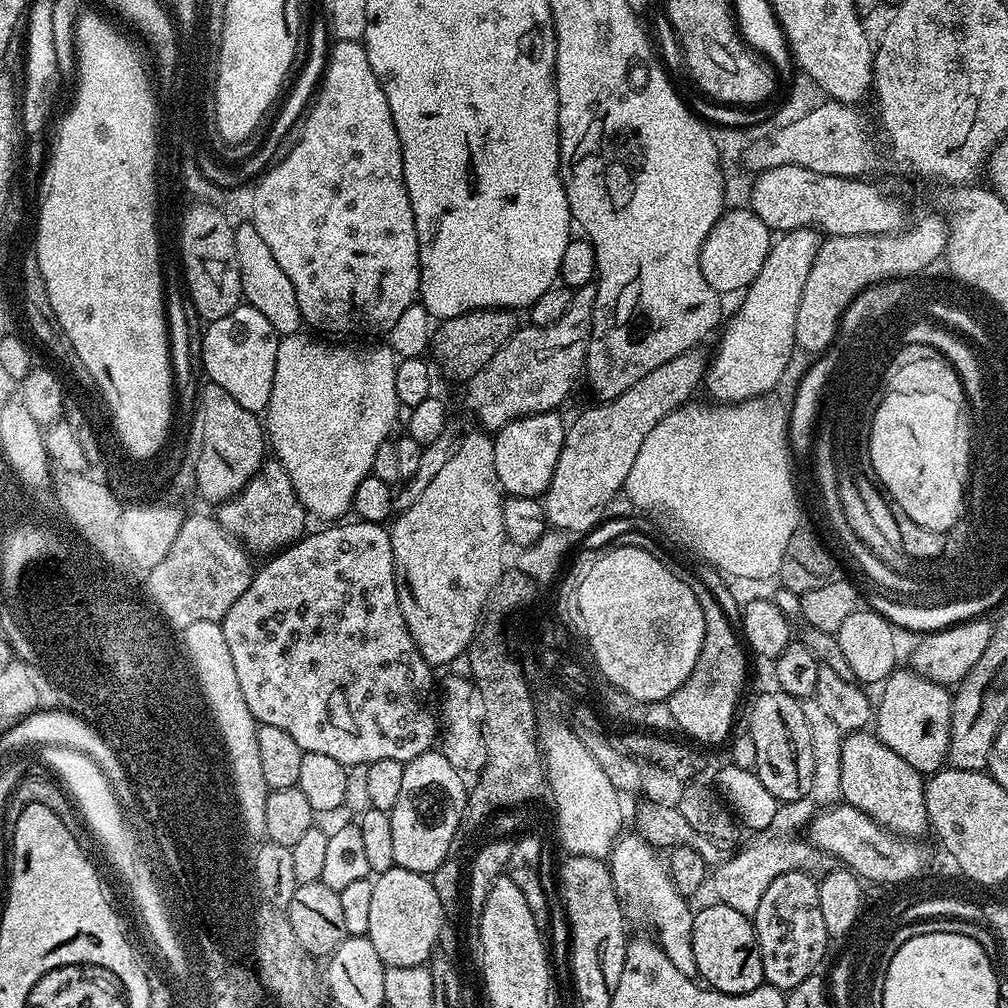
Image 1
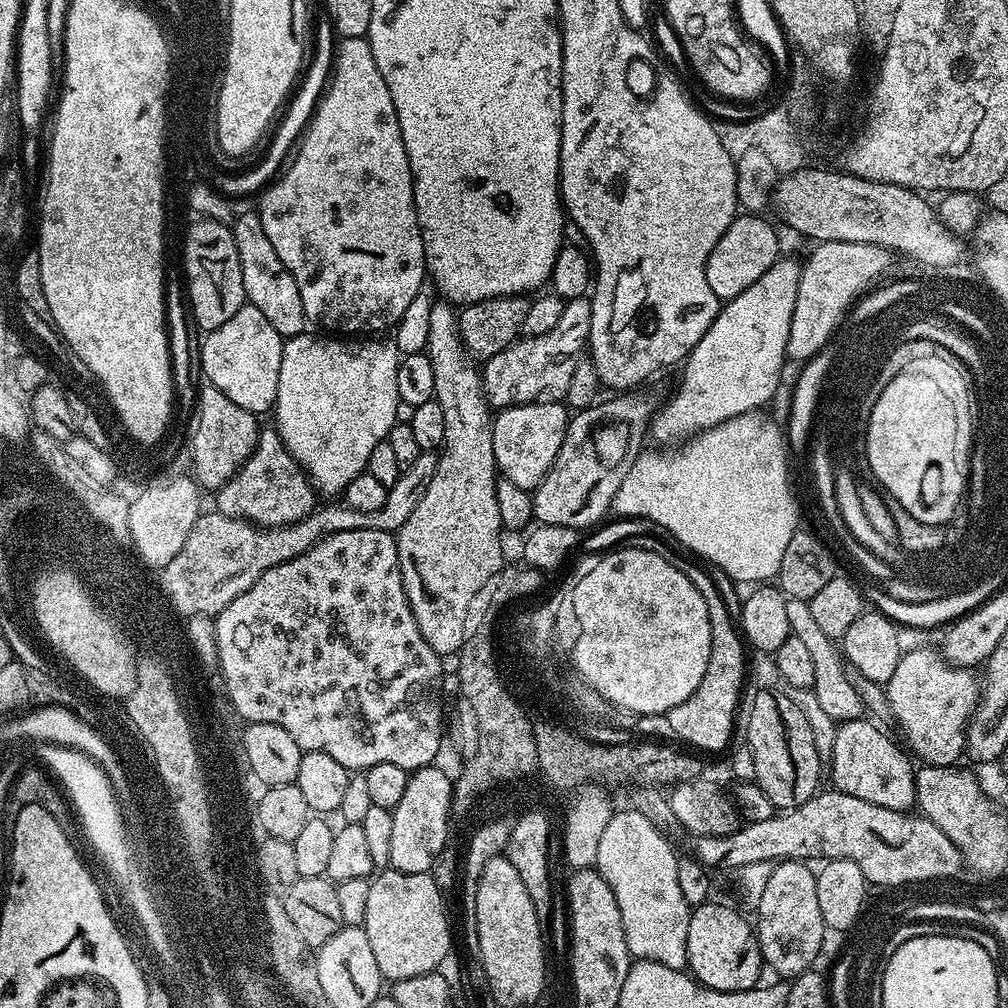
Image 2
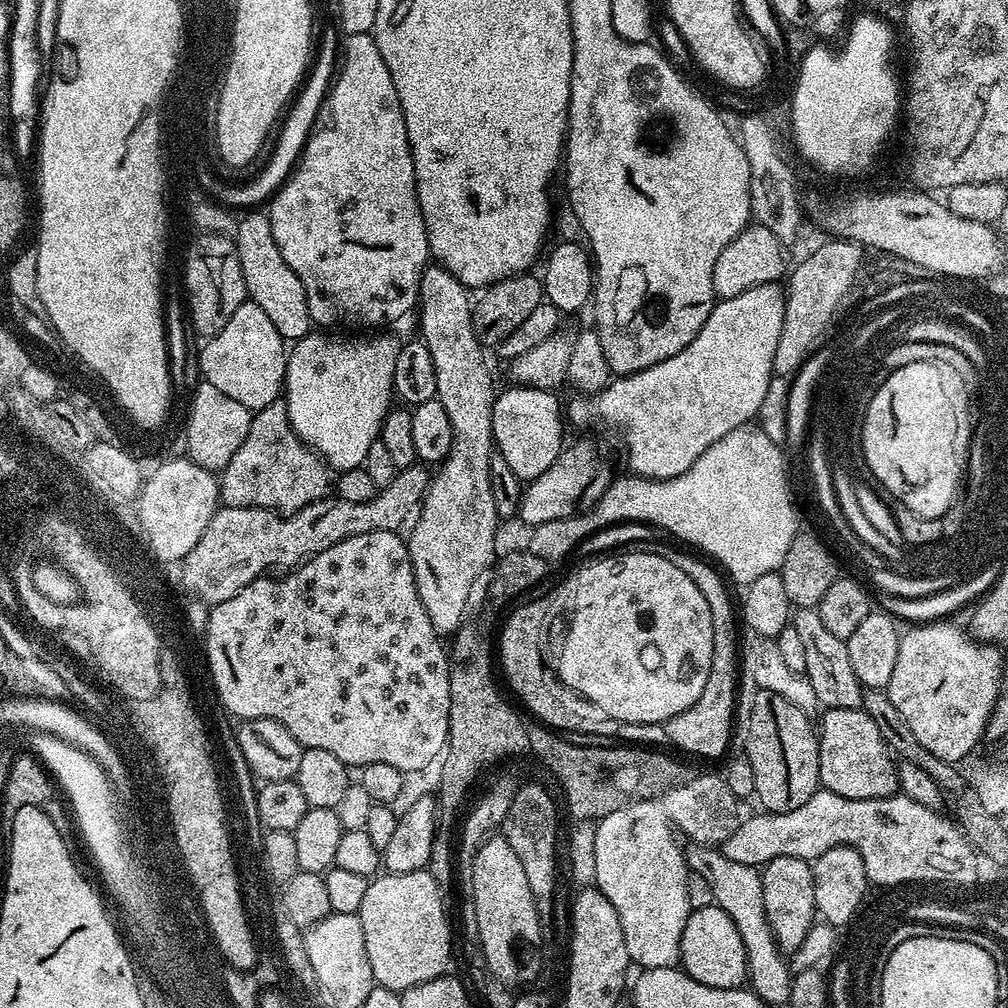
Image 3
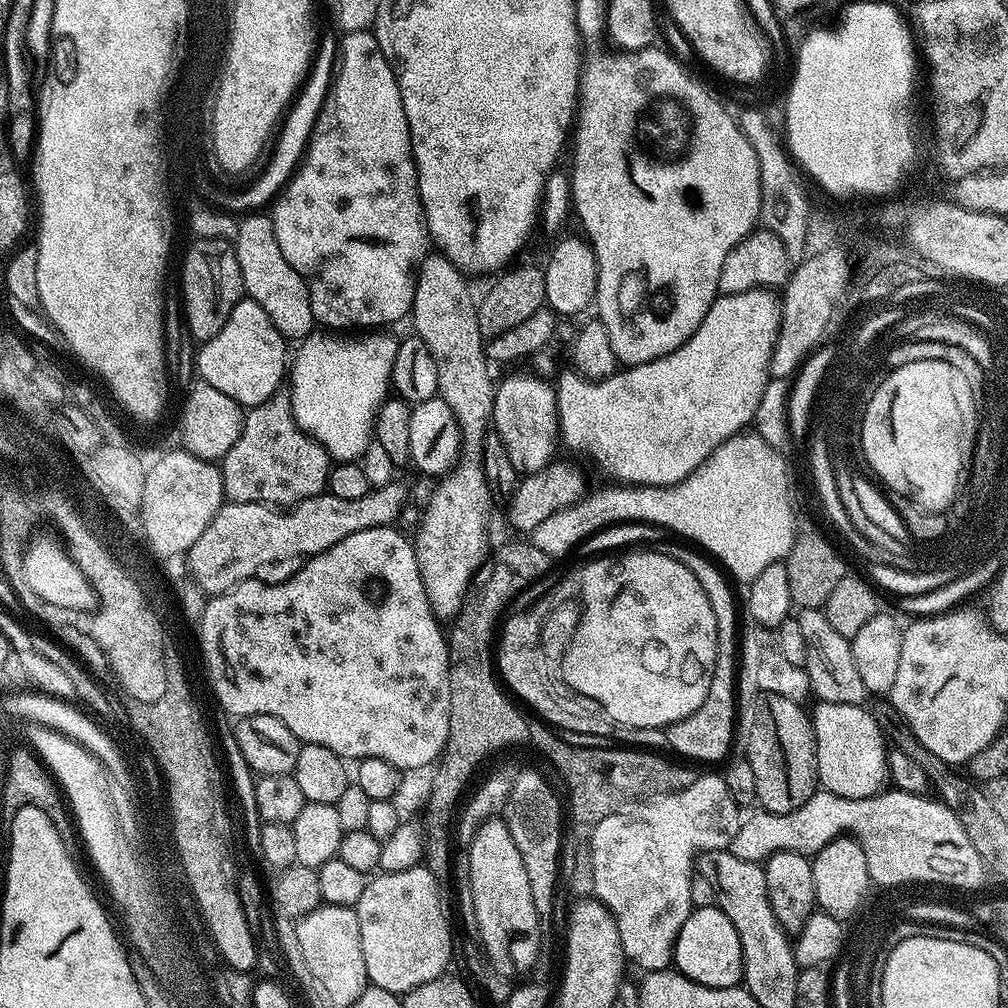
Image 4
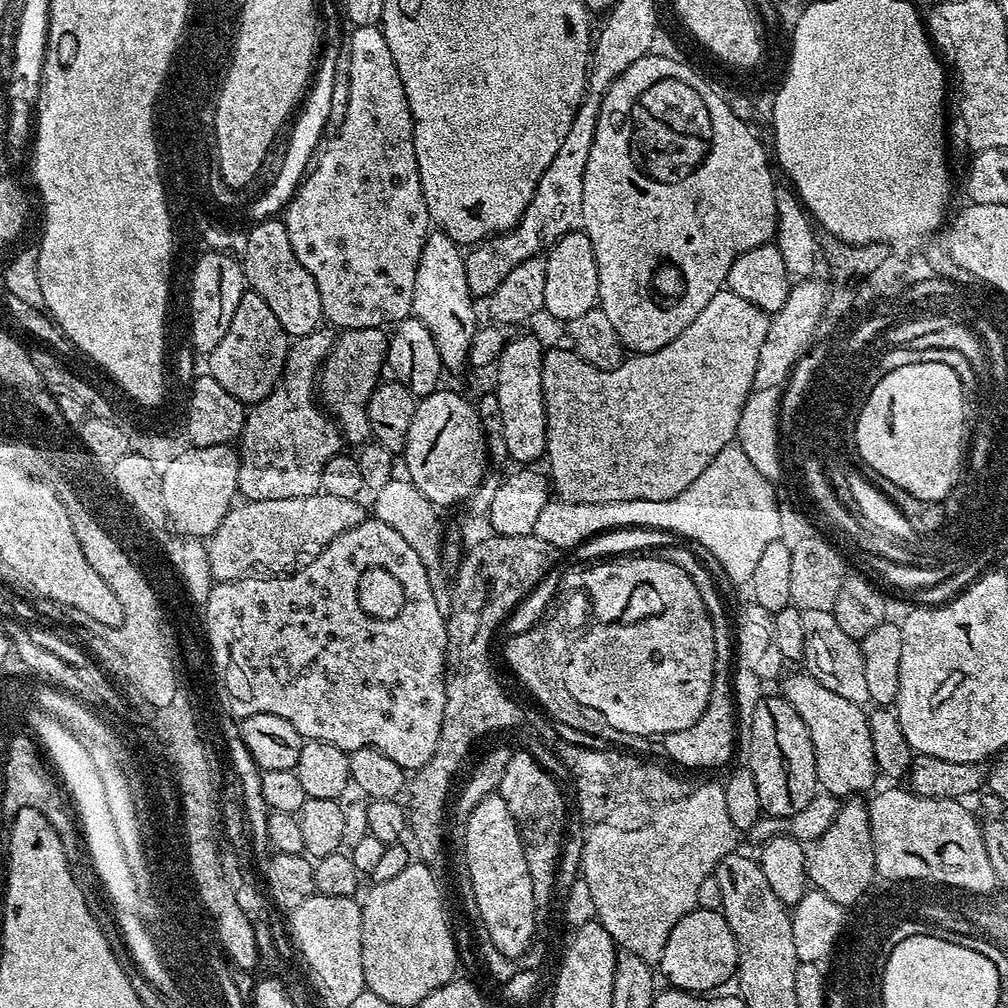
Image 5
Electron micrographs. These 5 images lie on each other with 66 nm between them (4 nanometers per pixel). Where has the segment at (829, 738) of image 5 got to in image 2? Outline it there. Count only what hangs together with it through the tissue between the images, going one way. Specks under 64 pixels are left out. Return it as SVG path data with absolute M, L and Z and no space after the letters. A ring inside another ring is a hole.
M861 718L845 720L837 727L830 761L830 784L842 794L854 795L874 806L907 813L916 802L916 768L908 761L909 753L903 747L896 748L895 742L879 726L871 719Z

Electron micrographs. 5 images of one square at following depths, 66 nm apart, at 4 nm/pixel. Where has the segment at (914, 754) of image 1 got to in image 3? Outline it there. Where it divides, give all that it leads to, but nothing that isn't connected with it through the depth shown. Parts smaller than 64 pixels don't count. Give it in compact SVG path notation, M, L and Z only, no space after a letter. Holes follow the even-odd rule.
M929 622L917 623L909 632L905 631L900 638L900 645L898 646L898 662L894 662L894 674L890 676L890 682L886 689L890 698L890 702L894 704L902 712L903 718L906 718L912 724L913 732L918 742L922 746L926 746L931 754L940 758L947 763L955 764L960 758L975 753L977 751L976 743L980 739L985 739L988 722L992 719L992 711L996 709L996 700L1000 697L1000 685L1005 679L1004 676L1004 660L1000 657L1000 652L995 643L992 642L977 642L975 639L968 640L969 633L959 628L956 624L948 624L950 622Z

